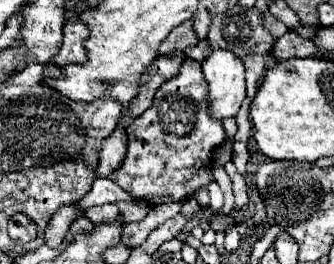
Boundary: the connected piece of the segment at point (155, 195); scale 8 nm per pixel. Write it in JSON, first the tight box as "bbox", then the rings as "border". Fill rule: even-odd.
{"bbox":[110,58,226,206],"border":[[[192,58],[182,66],[182,74],[162,84],[152,106],[130,122],[128,152],[118,170],[110,176],[118,186],[136,198],[148,200],[152,206],[180,202],[192,196],[200,186],[208,186],[214,178],[206,164],[214,148],[226,140],[222,120],[212,118],[208,110],[208,84],[200,64]]]}

